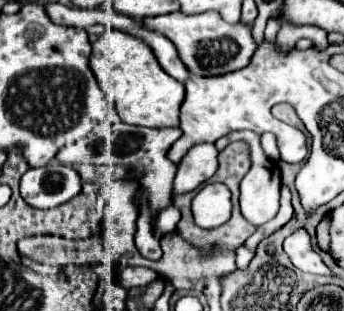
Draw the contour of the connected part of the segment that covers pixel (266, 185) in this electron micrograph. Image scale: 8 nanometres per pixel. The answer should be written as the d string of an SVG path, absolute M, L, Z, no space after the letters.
M238 130L238 132L230 132L224 138L220 138L215 142L217 148L224 148L224 145L234 142L234 140L246 140L250 144L250 154L252 154L252 168L250 172L242 178L240 182L240 208L242 208L242 216L252 222L254 226L260 226L264 222L268 222L276 212L278 212L278 198L280 198L280 168L276 162L272 162L264 150L260 148L260 134L256 132L246 132L246 130Z

